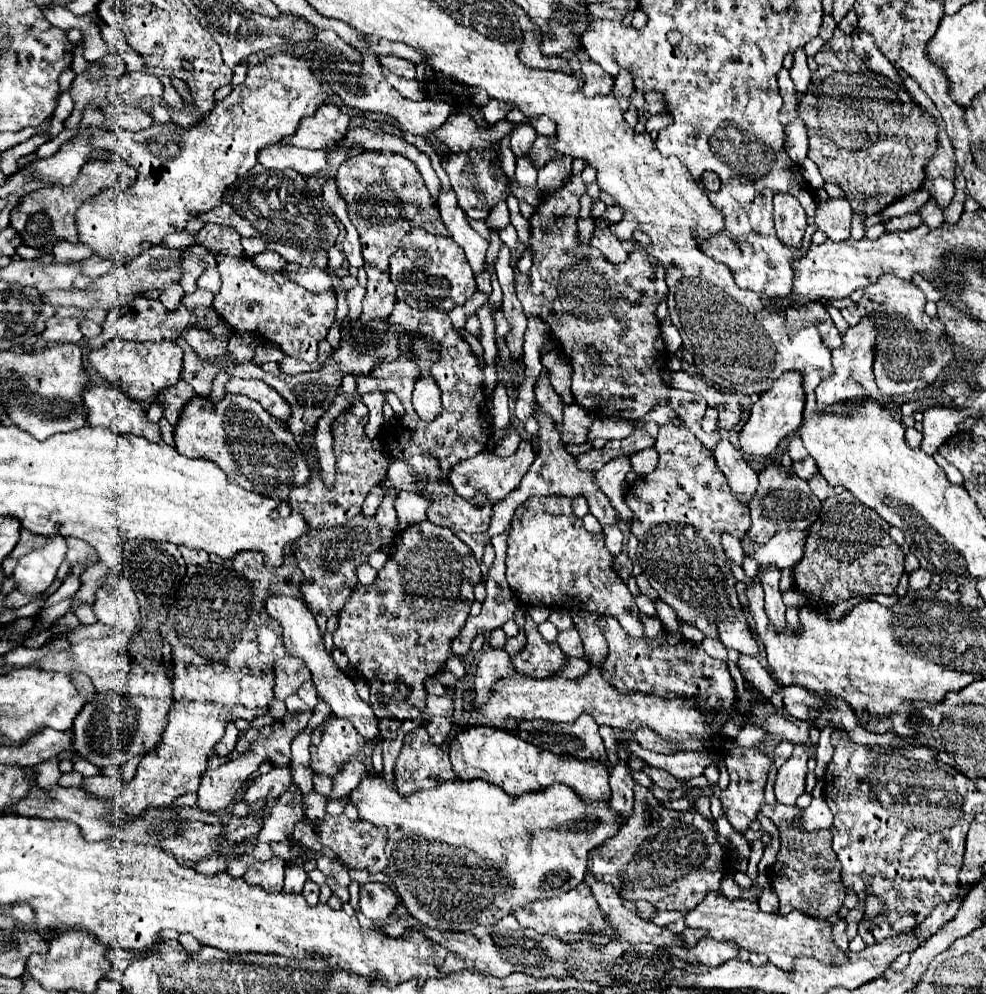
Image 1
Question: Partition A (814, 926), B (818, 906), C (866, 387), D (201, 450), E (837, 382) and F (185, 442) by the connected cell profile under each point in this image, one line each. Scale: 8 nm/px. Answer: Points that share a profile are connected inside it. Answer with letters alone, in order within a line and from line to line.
A
B
C E
D F

